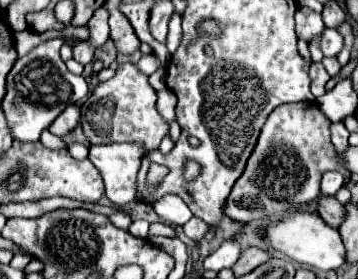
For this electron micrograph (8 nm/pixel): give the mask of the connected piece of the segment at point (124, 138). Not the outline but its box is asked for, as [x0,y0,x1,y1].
[81,63,169,151]

